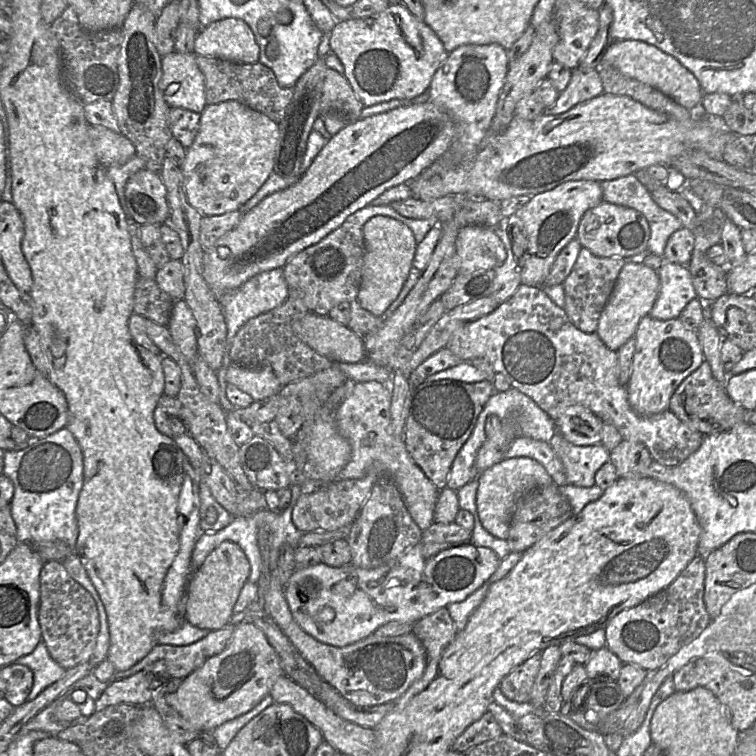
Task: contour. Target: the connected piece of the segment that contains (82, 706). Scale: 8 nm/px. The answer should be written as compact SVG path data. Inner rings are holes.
M228 623L218 630L210 631L205 637L186 646L156 644L142 660L128 670L116 671L106 682L99 681L90 672L64 690L50 705L31 718L20 729L18 734L25 734L30 731L44 731L56 737L62 730L84 723L92 714L108 706L121 703L150 704L154 696L160 692L161 686L164 687L172 679L186 678L194 670L202 666L207 659L221 653L228 644L234 629L235 625ZM153 681L157 681L157 683L151 686ZM67 698L71 698L73 702L78 704L81 714L72 721L57 721L54 718L54 711Z

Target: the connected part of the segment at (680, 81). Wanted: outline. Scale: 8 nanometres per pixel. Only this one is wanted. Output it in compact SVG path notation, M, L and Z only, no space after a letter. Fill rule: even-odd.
M638 40L611 42L599 65L610 65L627 77L656 88L689 111L696 111L701 105L704 92L696 77L674 57L653 45Z

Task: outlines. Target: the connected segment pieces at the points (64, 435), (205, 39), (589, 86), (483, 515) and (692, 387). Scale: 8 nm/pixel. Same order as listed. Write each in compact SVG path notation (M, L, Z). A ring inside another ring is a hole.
M66 428L32 442L19 451L5 451L3 454L3 474L14 486L10 503L10 513L16 526L17 542L28 544L39 542L63 541L74 548L78 536L76 506L83 486L83 455L72 435Z
M225 18L201 28L194 41L194 54L236 63L257 63L259 45L247 23Z
M596 69L572 70L567 87L559 93L555 103L545 109L547 114L561 114L575 105L597 97L603 93L603 85Z
M528 457L503 459L478 477L477 512L482 526L494 537L506 540L510 519L518 501L528 492L550 485L552 477L536 460Z
M706 360L677 387L671 396L668 410L688 427L703 435L730 430L736 424L746 421L747 412L730 398L724 385L716 381L711 366Z

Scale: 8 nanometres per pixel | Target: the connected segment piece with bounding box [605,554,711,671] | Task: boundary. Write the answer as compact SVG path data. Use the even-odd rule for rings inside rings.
M698 554L666 588L614 616L605 627L606 646L623 664L637 664L647 671L659 668L710 623L704 603L704 581L705 555Z

